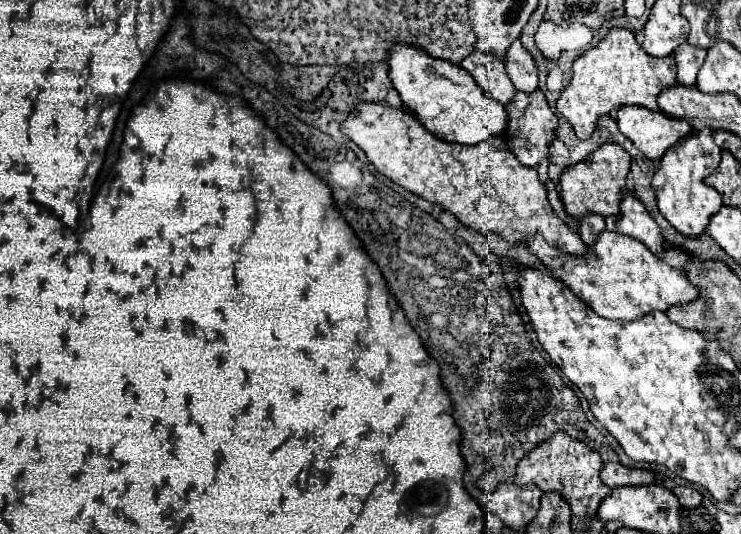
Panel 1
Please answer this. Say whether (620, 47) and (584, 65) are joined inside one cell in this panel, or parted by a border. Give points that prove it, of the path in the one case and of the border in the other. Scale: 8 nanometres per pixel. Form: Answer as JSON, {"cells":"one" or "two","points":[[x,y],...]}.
{"cells":"one","points":[[600,53]]}

